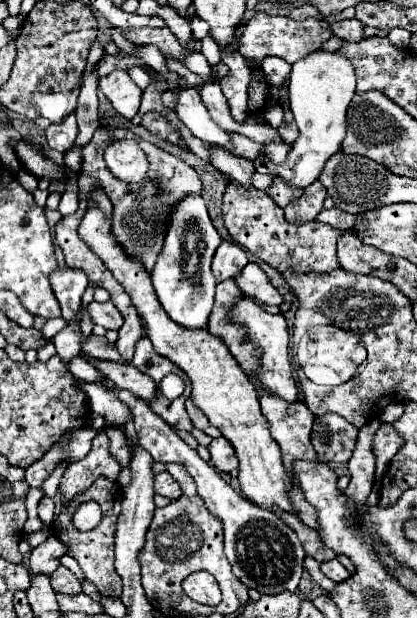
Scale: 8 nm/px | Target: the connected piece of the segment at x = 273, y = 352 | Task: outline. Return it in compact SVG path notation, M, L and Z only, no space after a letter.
M241 298L239 304L231 310L231 320L247 326L249 340L263 348L263 358L261 358L263 364L261 364L261 372L259 372L261 384L267 390L271 390L275 396L279 396L287 402L295 402L299 396L299 390L293 380L293 370L289 364L289 330L287 330L287 322L285 322L283 314L269 314L261 306L257 306L253 300Z

